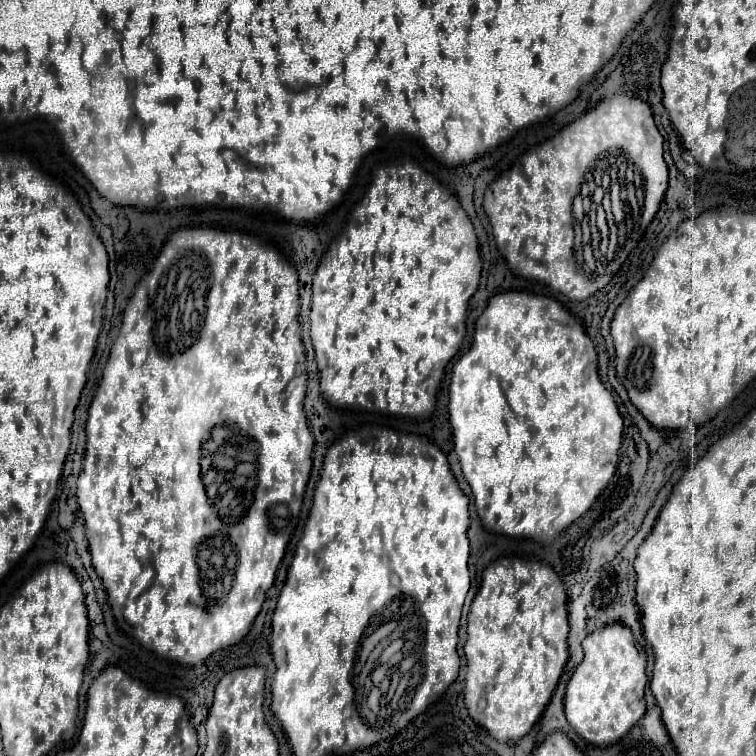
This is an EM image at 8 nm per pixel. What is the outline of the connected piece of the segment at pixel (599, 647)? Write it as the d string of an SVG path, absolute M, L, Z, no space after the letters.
M621 623L595 629L583 641L583 661L567 683L565 715L569 725L593 745L611 745L621 739L645 713L645 653L637 649L629 627Z

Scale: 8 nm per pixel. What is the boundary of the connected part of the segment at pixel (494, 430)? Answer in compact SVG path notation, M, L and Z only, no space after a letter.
M525 290L503 291L489 299L487 309L477 319L475 335L471 349L455 363L453 377L449 385L449 421L453 427L453 443L455 453L459 455L461 471L465 481L469 483L475 497L475 511L485 529L503 533L509 537L531 537L535 541L551 543L567 525L571 525L577 517L581 517L597 499L597 495L607 487L609 479L615 473L619 463L619 445L623 433L623 419L613 401L613 395L605 389L597 373L597 353L591 339L581 325L581 321L571 315L563 305L544 295Z

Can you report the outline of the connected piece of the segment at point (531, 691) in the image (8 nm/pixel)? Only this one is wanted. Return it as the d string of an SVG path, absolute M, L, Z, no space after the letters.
M501 557L497 566L489 566L483 573L483 583L473 599L467 625L467 675L465 675L465 705L469 715L479 721L493 739L501 743L517 741L531 731L535 721L541 717L549 703L563 665L567 663L567 591L559 575L549 563L523 559L523 557Z

